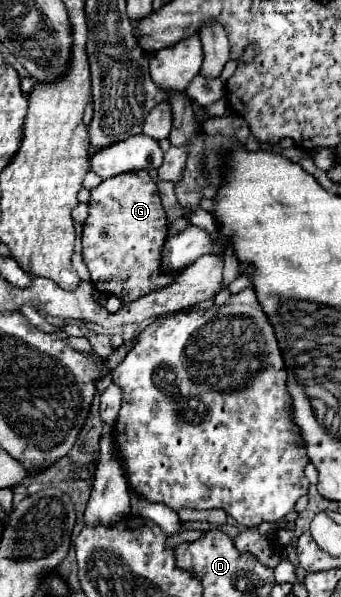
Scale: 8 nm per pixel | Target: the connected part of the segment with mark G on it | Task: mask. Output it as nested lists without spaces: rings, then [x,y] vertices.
[[[147,170],[117,174],[111,178],[105,178],[95,190],[91,190],[89,198],[89,216],[83,226],[83,262],[87,264],[91,272],[91,280],[95,290],[103,294],[115,294],[123,298],[123,304],[133,302],[135,298],[141,298],[143,294],[149,294],[151,290],[157,290],[159,286],[167,286],[171,282],[173,274],[161,276],[161,250],[167,238],[167,220],[165,210],[159,200],[157,184],[147,174]]]

